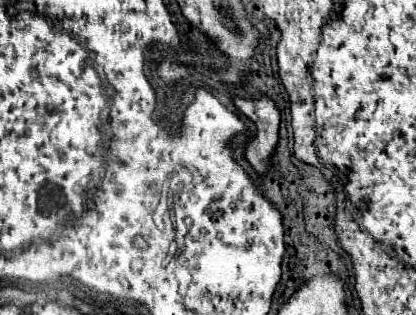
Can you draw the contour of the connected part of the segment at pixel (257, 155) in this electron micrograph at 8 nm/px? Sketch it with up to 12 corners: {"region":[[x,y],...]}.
{"region":[[267,94],[235,96],[237,108],[257,126],[247,160],[265,174],[279,140],[281,112]]}

